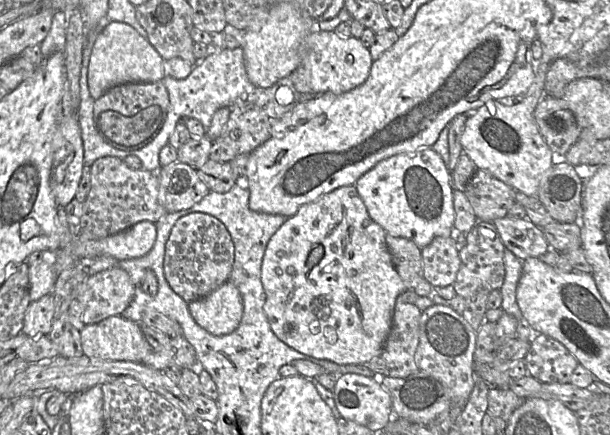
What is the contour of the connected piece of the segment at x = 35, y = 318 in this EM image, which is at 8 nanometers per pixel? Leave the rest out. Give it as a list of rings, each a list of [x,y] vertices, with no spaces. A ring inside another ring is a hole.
[[[52,293],[42,296],[37,301],[31,301],[25,313],[21,333],[30,337],[49,335],[55,311]]]

